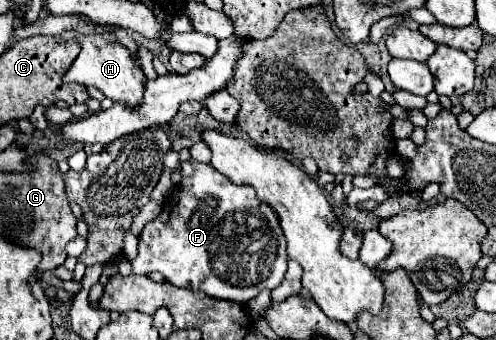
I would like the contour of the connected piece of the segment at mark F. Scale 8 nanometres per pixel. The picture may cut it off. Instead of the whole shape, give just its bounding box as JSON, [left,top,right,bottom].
[131,160,289,304]

